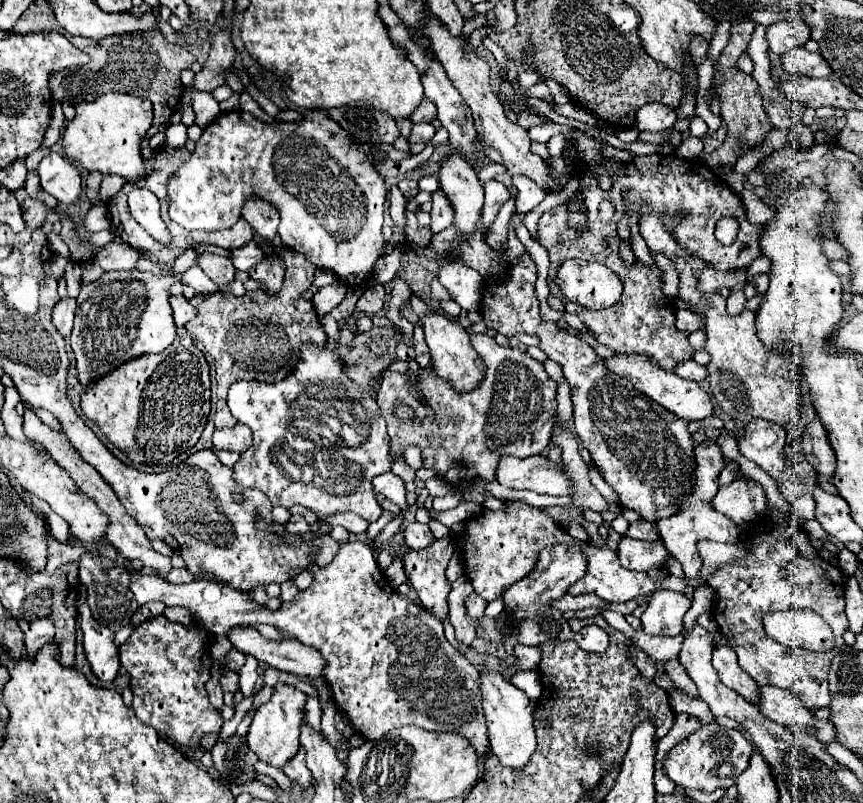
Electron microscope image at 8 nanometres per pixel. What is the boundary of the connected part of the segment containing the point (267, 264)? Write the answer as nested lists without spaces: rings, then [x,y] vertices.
[[[264,256],[264,260],[256,264],[248,274],[252,280],[260,282],[266,294],[276,294],[278,288],[282,288],[284,272],[286,272],[286,266],[278,256]]]

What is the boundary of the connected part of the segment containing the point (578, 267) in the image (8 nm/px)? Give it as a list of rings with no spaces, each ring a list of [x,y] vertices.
[[[566,260],[558,270],[558,286],[568,300],[592,310],[608,308],[622,296],[618,276],[610,268],[586,260]]]

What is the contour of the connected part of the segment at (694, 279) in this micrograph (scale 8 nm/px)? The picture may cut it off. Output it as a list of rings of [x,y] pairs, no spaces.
[[[642,216],[640,234],[652,252],[664,252],[676,264],[676,270],[680,272],[680,298],[688,302],[690,310],[706,316],[706,352],[712,356],[708,364],[710,390],[720,410],[728,414],[734,422],[738,422],[742,430],[752,418],[796,428],[800,422],[802,404],[798,372],[796,366],[790,362],[792,356],[774,356],[772,352],[764,350],[764,344],[754,332],[754,312],[744,310],[742,314],[730,316],[726,310],[726,298],[698,292],[698,276],[706,262],[690,256],[690,252],[686,252],[674,240],[674,236],[670,236],[670,232],[666,232],[666,226],[662,226],[662,220],[658,220],[658,216]]]

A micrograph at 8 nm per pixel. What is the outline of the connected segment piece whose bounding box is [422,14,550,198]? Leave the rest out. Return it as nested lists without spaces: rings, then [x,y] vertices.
[[[426,14],[424,22],[422,22],[422,34],[430,40],[432,44],[432,50],[438,58],[438,62],[442,64],[442,68],[446,70],[448,78],[452,80],[454,88],[462,94],[462,98],[466,100],[466,104],[470,106],[472,110],[472,116],[474,116],[474,124],[476,124],[476,142],[478,146],[482,148],[484,156],[490,158],[492,162],[498,162],[498,164],[504,164],[507,168],[507,173],[503,175],[496,175],[495,179],[503,183],[510,191],[513,198],[517,196],[517,188],[512,183],[512,176],[514,174],[526,174],[528,178],[532,178],[534,182],[538,184],[544,184],[548,186],[550,184],[550,176],[548,176],[548,168],[544,164],[544,160],[536,154],[530,152],[530,138],[528,138],[528,132],[518,126],[518,124],[512,124],[506,114],[504,114],[504,108],[498,100],[498,96],[492,92],[492,86],[488,84],[488,76],[490,76],[490,68],[484,60],[480,60],[476,56],[476,52],[468,50],[470,46],[466,44],[464,38],[460,36],[452,36],[450,30],[432,14]]]

